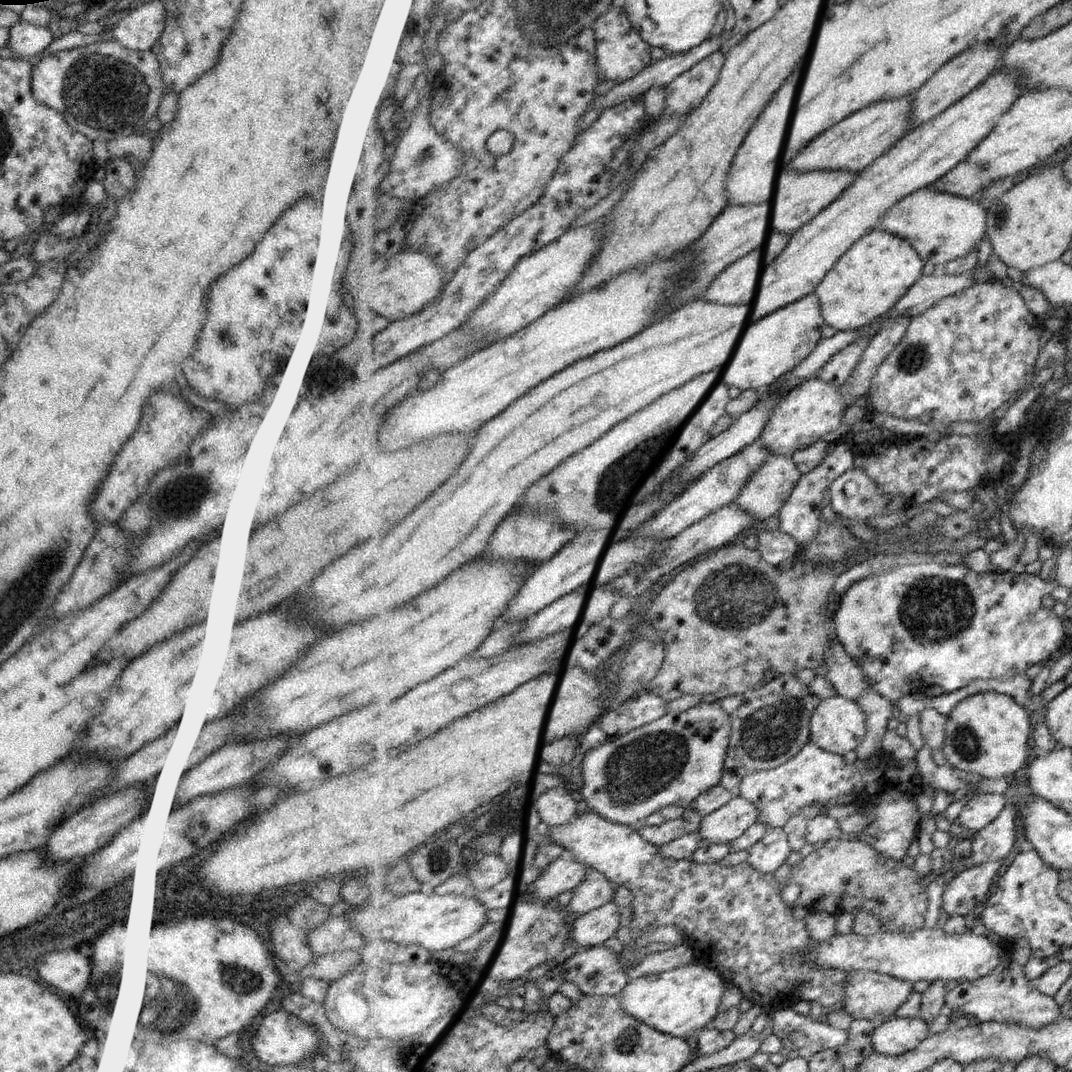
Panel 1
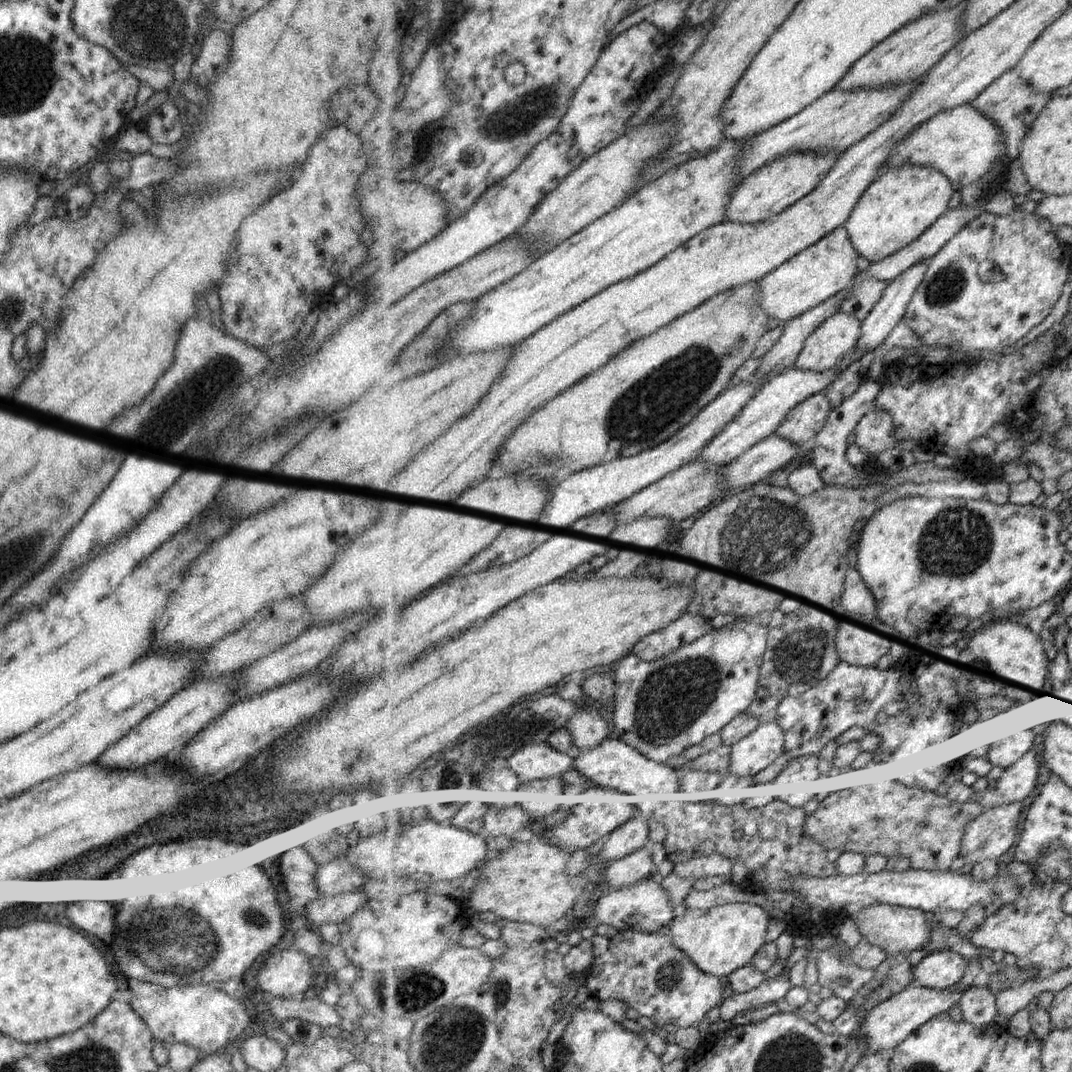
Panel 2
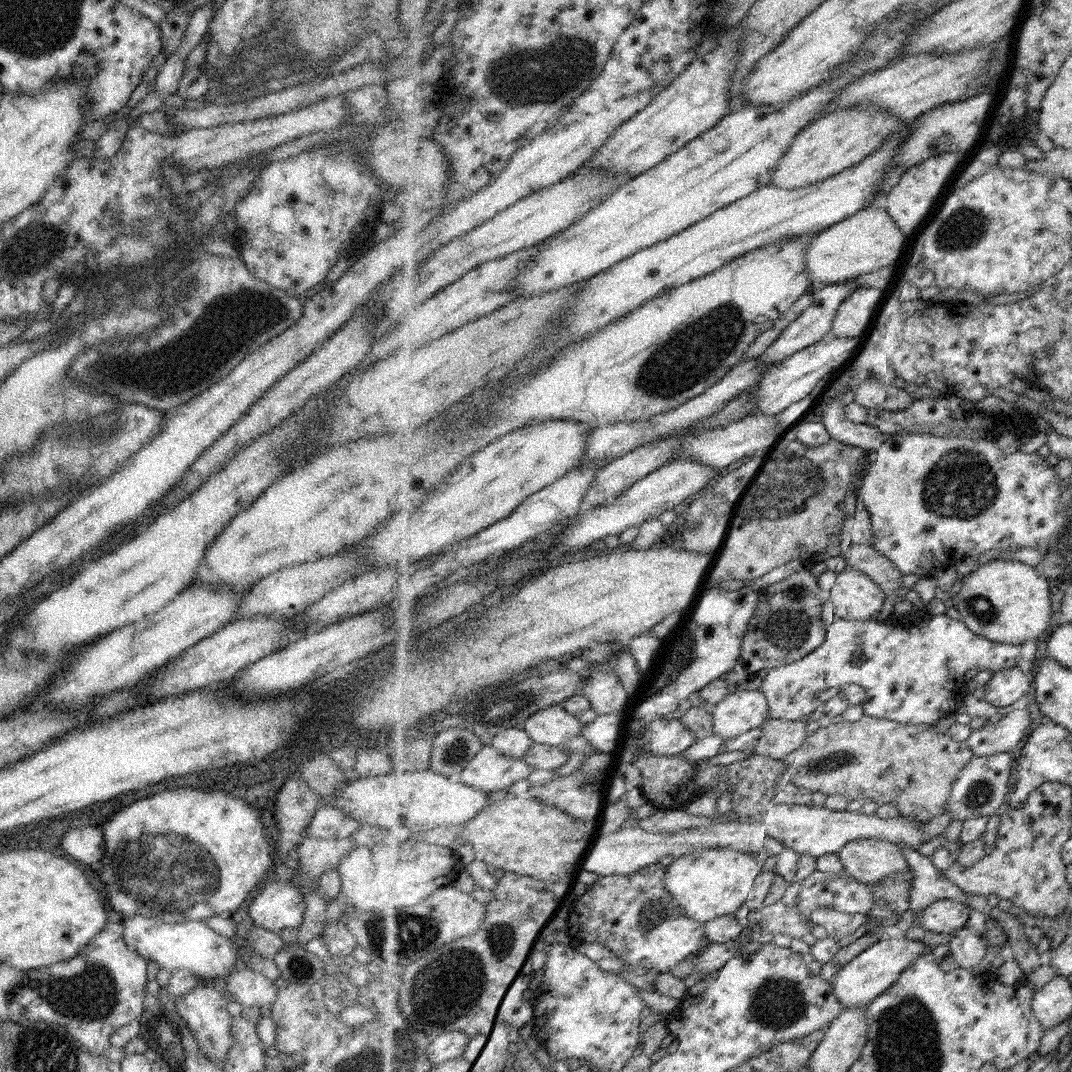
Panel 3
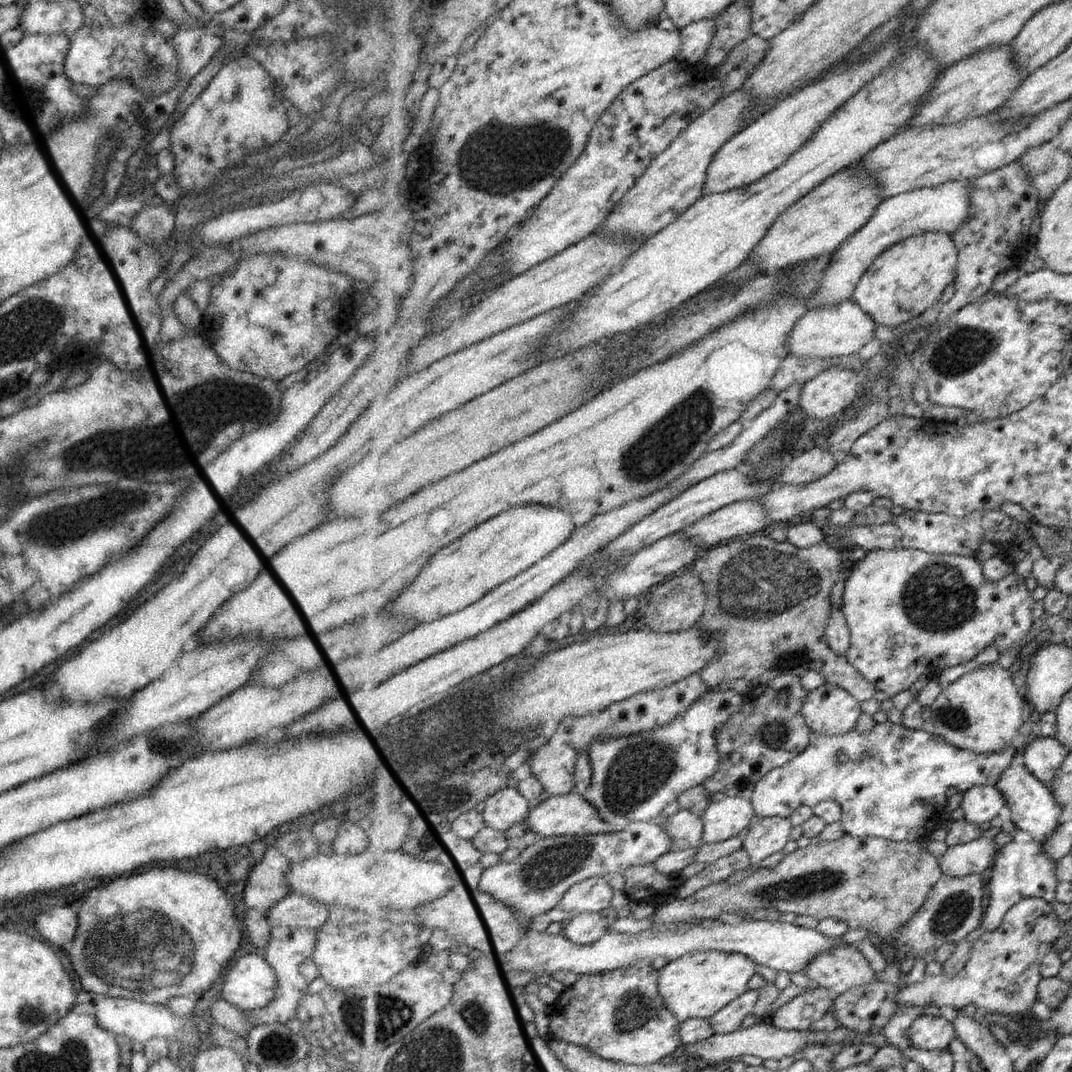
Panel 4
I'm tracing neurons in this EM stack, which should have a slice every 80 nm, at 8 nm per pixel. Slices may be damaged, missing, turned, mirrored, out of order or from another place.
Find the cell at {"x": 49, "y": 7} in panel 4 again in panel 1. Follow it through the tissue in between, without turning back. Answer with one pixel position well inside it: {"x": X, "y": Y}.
{"x": 25, "y": 40}

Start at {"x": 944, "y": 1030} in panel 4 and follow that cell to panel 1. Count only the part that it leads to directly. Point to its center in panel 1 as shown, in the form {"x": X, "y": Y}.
{"x": 898, "y": 1036}

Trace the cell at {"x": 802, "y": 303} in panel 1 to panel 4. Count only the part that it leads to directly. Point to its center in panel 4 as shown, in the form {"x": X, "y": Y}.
{"x": 826, "y": 332}

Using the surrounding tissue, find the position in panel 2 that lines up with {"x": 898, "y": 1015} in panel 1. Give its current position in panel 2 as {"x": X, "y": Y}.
{"x": 934, "y": 950}

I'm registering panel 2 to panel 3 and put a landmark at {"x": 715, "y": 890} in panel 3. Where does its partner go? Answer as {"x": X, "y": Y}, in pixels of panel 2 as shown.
{"x": 729, "y": 940}

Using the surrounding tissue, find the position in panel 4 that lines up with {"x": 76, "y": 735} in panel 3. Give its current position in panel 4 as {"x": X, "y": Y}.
{"x": 58, "y": 816}

